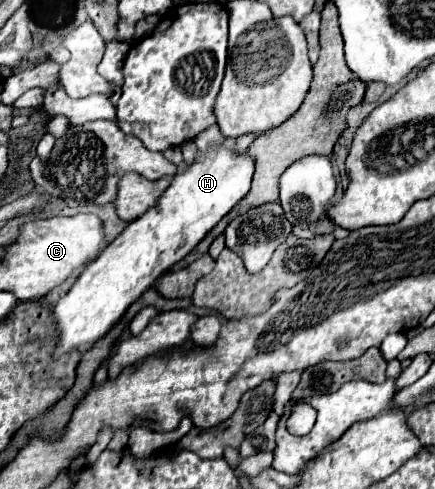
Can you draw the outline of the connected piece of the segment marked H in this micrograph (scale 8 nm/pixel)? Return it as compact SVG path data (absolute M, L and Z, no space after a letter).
M234 140L210 144L198 158L200 160L174 174L156 206L132 220L124 232L86 266L70 292L58 300L54 316L60 328L60 344L54 352L54 360L68 354L72 348L96 344L134 300L138 300L170 266L192 252L196 244L248 194L254 158L246 152L236 152Z

